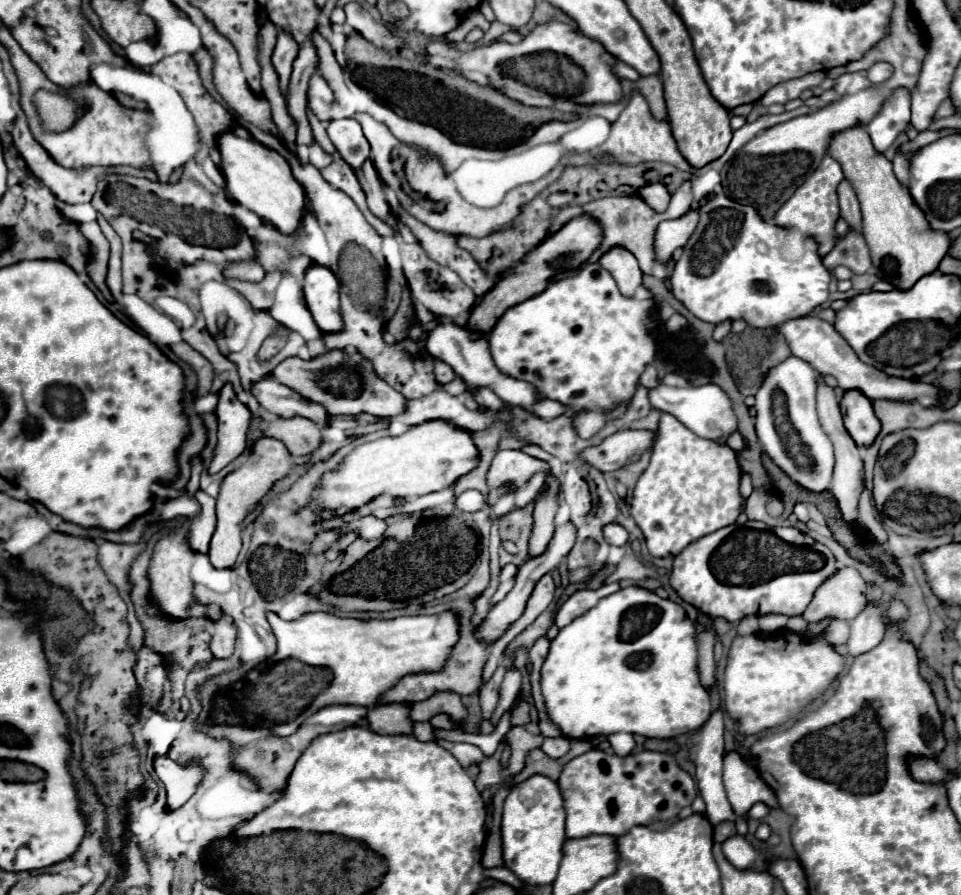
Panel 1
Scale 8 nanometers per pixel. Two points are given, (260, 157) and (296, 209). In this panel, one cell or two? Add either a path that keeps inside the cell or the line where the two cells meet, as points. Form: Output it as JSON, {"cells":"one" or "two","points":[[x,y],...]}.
{"cells":"one","points":[[273,187]]}

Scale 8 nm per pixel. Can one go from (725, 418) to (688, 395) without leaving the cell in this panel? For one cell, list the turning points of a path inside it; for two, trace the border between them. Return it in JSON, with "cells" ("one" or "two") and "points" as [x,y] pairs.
{"cells":"one","points":[[707,411]]}

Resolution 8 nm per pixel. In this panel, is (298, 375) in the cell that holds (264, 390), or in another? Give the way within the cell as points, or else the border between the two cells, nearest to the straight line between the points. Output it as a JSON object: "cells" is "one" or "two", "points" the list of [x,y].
{"cells":"two","points":[[272,375],[272,378],[275,378],[280,384],[288,386],[288,388],[297,392],[306,400],[317,402],[324,406],[331,417]]}

